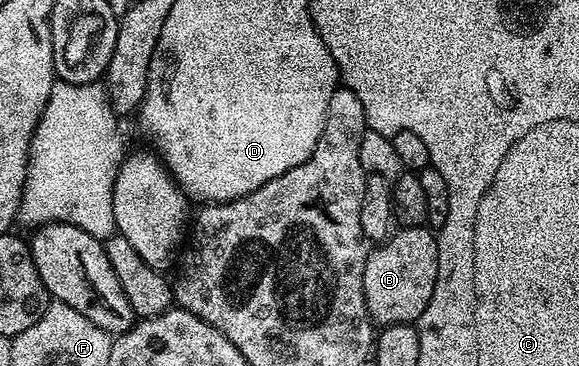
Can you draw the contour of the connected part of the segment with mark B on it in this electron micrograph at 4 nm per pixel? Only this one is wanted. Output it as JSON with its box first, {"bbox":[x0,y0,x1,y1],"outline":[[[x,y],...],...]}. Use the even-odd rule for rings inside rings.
{"bbox":[365,227,439,325],"outline":[[[400,227],[385,243],[372,247],[365,262],[365,302],[376,325],[418,322],[437,282],[439,241],[430,227]]]}

